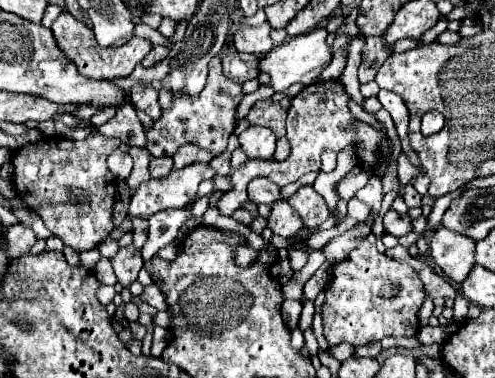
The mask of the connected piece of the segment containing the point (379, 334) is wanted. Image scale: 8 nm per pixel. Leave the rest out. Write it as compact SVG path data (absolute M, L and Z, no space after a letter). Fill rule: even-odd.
M368 239L348 253L348 257L332 265L332 279L324 289L326 301L322 305L324 335L330 345L350 343L366 345L366 341L380 341L384 337L412 337L418 329L418 309L424 303L424 285L418 273L398 263L376 249ZM384 285L398 285L398 295L384 297Z

